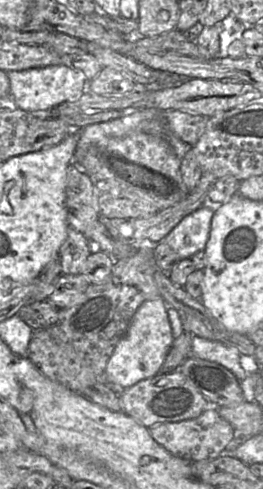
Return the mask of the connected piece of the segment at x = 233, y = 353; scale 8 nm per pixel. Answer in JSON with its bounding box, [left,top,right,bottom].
[190,335,247,381]

